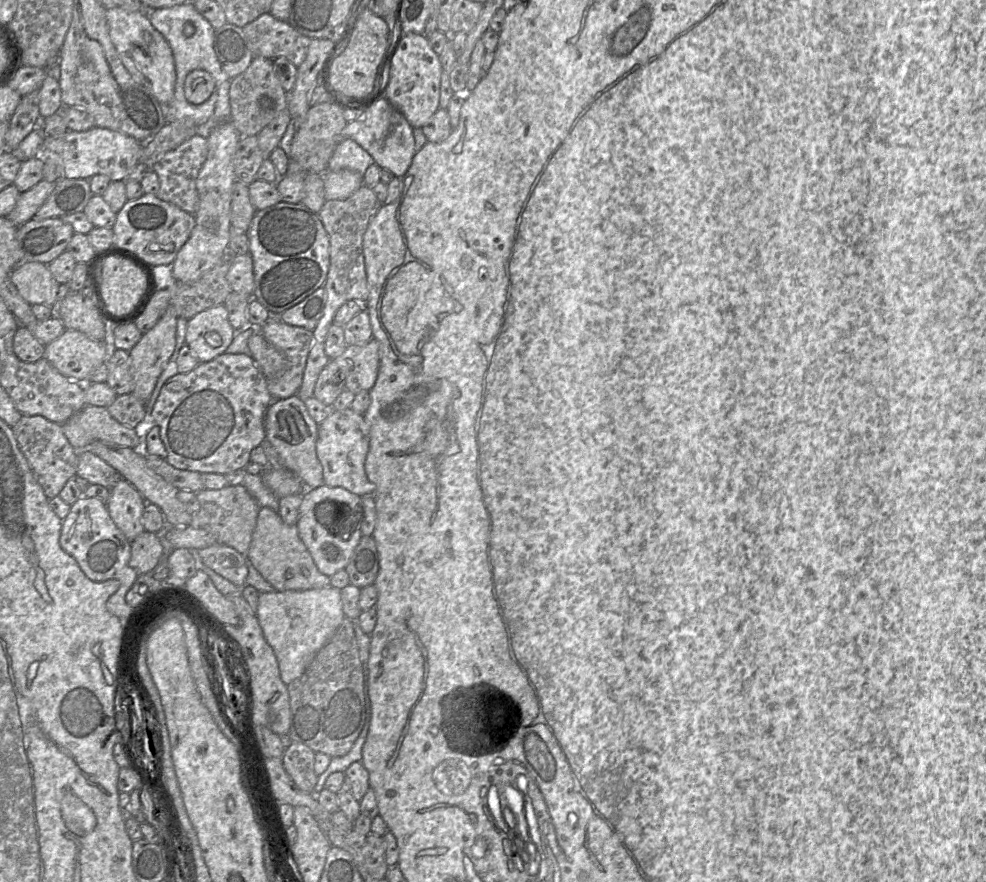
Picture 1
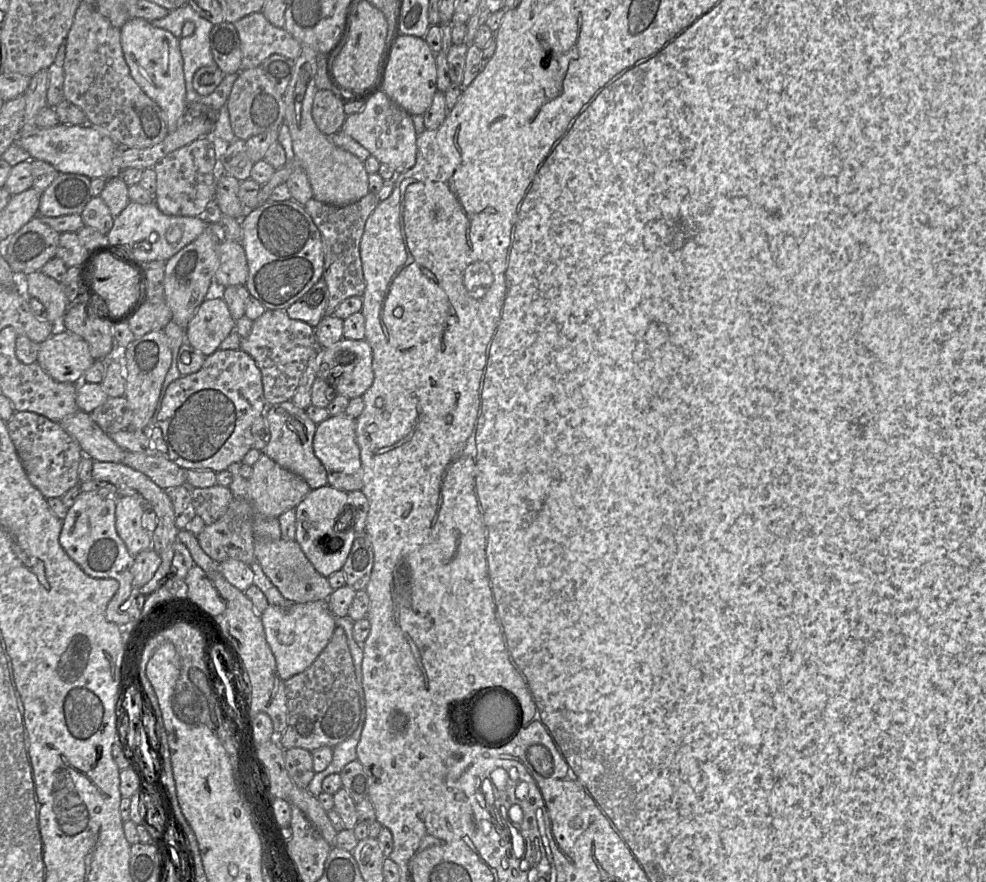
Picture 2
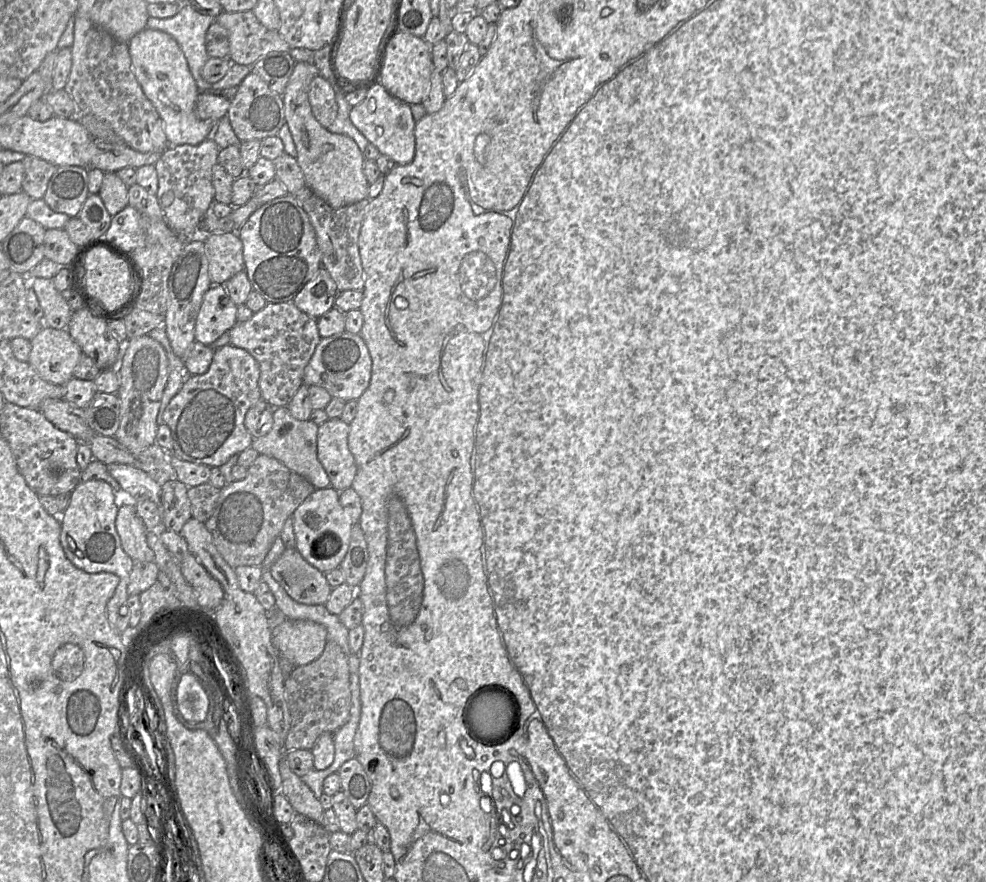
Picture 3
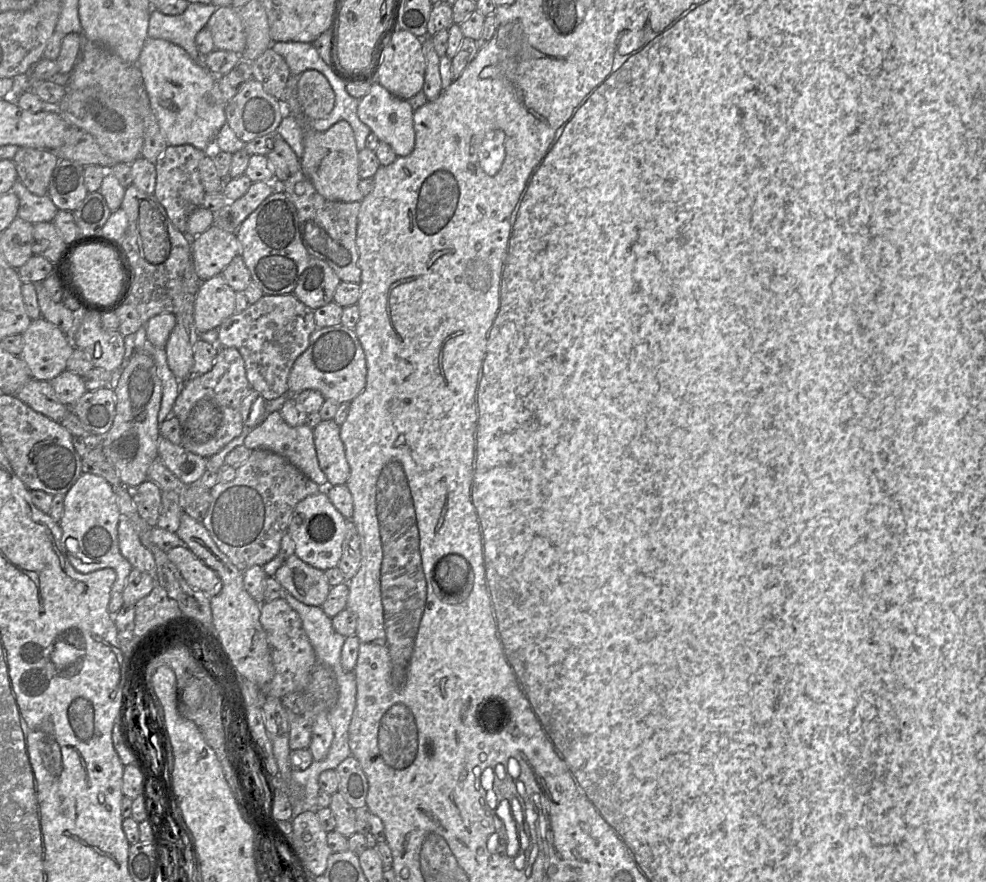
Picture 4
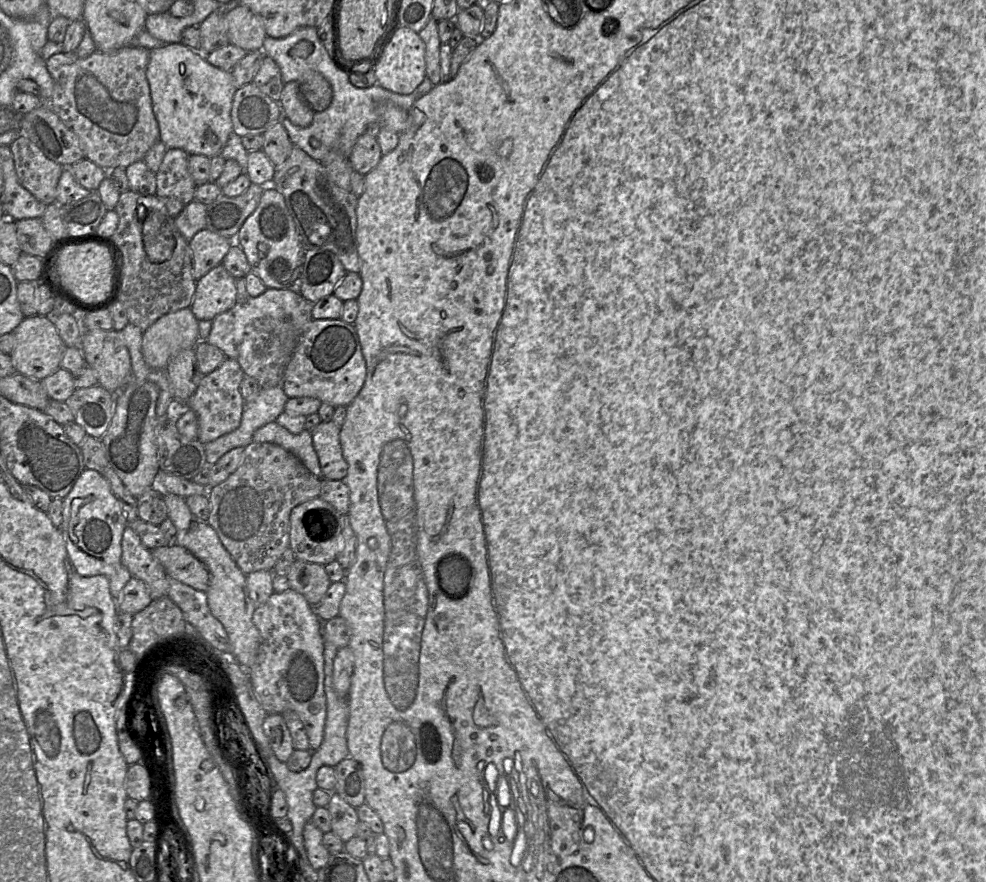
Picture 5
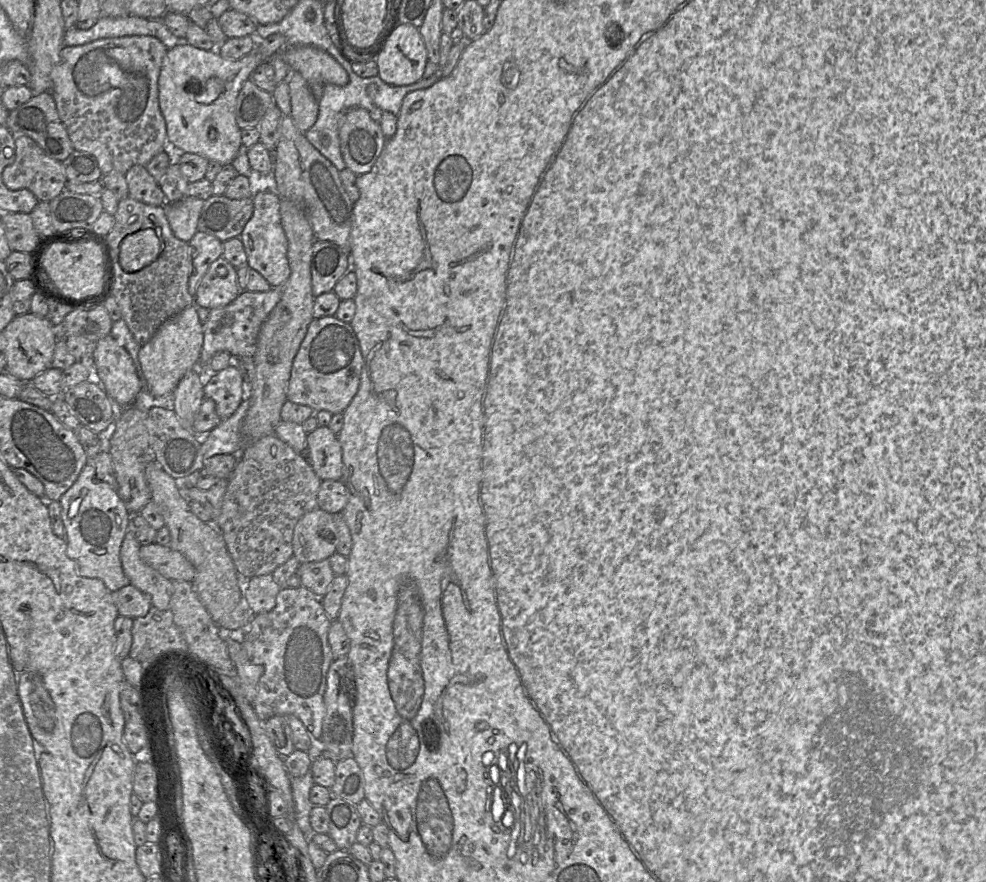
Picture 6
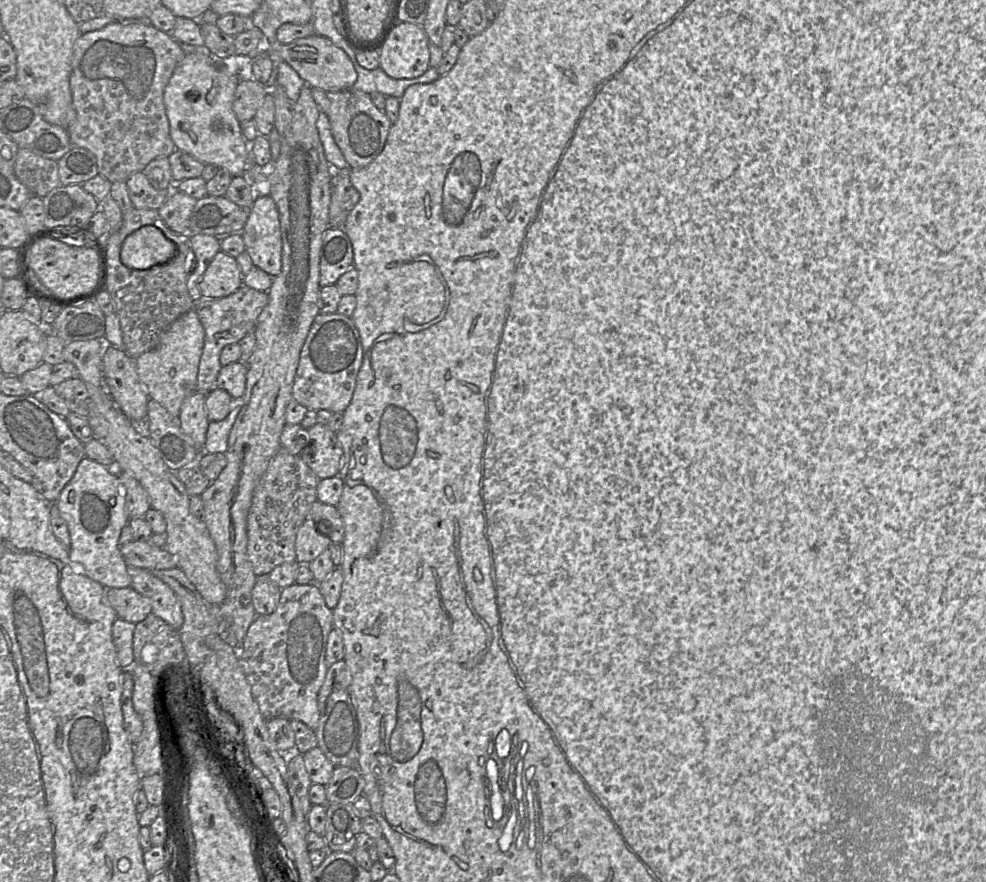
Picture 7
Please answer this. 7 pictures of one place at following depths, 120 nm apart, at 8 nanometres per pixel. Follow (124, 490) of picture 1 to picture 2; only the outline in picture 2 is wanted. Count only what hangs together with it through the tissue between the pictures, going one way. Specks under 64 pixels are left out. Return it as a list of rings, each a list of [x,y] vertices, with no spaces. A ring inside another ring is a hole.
[[[121,496],[116,501],[116,531],[133,557],[152,548],[152,535],[143,525],[143,511],[144,507],[133,497]]]

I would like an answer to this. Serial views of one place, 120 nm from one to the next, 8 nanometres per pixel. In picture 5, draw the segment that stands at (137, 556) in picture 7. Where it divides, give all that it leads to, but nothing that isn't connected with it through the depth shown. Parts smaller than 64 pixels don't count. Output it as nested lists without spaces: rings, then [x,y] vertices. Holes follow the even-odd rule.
[[[172,542],[168,546],[158,547],[151,551],[169,578],[176,579],[195,590],[203,592],[208,590],[208,569],[186,548]]]

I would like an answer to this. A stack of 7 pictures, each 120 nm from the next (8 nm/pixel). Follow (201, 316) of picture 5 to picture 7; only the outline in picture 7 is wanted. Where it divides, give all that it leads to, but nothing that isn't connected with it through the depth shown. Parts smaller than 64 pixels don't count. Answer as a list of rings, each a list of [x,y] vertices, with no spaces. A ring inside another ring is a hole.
[[[220,250],[199,280],[199,290],[204,298],[226,297],[243,285],[243,277],[236,259]]]

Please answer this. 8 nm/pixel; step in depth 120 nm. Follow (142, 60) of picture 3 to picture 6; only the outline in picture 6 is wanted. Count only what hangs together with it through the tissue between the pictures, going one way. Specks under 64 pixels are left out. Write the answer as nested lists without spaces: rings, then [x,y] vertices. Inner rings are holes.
[[[188,43],[168,49],[158,78],[158,98],[165,119],[167,144],[174,153],[194,153],[222,165],[230,165],[242,146],[241,129],[235,118],[236,99],[242,85],[249,80],[254,70],[270,59],[258,52],[251,52],[238,60],[222,58],[217,50],[206,51]]]

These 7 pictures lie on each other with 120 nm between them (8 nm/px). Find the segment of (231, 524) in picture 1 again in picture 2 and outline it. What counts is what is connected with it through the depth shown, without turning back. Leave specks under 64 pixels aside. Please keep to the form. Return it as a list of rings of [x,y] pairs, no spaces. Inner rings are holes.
[[[218,484],[208,488],[191,488],[191,497],[196,515],[202,518],[205,525],[211,525],[222,517],[233,500],[231,490]]]

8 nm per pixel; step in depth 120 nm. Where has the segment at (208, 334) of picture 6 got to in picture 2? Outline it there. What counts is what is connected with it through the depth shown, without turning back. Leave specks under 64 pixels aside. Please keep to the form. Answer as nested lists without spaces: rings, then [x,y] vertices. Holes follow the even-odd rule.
[[[266,309],[253,321],[249,336],[240,342],[240,349],[254,359],[261,372],[268,406],[292,399],[309,359],[318,347],[315,328],[304,321],[290,318],[285,309]]]

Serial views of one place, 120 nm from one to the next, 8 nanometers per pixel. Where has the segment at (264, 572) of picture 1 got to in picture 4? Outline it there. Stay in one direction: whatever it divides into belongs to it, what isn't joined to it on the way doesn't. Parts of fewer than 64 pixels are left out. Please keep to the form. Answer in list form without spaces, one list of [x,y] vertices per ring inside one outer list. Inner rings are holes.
[[[295,554],[284,561],[274,578],[296,600],[309,606],[321,607],[331,588],[324,571],[308,565]]]

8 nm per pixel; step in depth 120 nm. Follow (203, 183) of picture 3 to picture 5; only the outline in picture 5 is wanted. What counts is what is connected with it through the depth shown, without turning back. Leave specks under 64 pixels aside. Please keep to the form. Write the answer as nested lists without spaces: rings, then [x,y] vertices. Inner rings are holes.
[[[169,148],[156,172],[156,196],[163,201],[168,213],[175,218],[184,207],[194,200],[195,184],[188,168],[189,154],[182,149]]]

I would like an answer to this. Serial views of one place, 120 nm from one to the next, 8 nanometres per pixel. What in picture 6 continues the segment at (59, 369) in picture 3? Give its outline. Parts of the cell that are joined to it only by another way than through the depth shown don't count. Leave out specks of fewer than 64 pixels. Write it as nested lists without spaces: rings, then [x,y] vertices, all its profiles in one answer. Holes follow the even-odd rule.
[[[31,312],[16,315],[3,329],[6,339],[3,351],[6,358],[6,370],[21,381],[31,381],[35,376],[52,367],[58,329],[46,316],[37,316]]]

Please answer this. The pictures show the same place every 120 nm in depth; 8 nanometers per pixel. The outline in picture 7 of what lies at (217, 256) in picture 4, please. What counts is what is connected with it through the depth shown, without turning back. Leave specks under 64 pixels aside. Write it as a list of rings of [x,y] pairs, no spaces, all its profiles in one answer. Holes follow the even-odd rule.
[[[206,234],[190,235],[190,243],[194,252],[195,265],[187,280],[187,288],[192,300],[197,302],[201,299],[199,280],[221,247],[219,239]]]

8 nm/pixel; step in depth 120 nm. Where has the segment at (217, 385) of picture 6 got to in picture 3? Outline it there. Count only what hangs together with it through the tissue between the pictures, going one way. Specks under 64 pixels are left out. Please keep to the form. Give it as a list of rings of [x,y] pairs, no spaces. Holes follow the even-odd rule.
[[[232,344],[215,349],[209,369],[203,374],[186,375],[181,389],[170,400],[164,411],[163,421],[170,428],[173,440],[171,454],[195,464],[220,467],[233,455],[238,455],[249,448],[253,437],[247,430],[244,420],[247,411],[262,398],[259,377],[259,364],[245,349]]]

